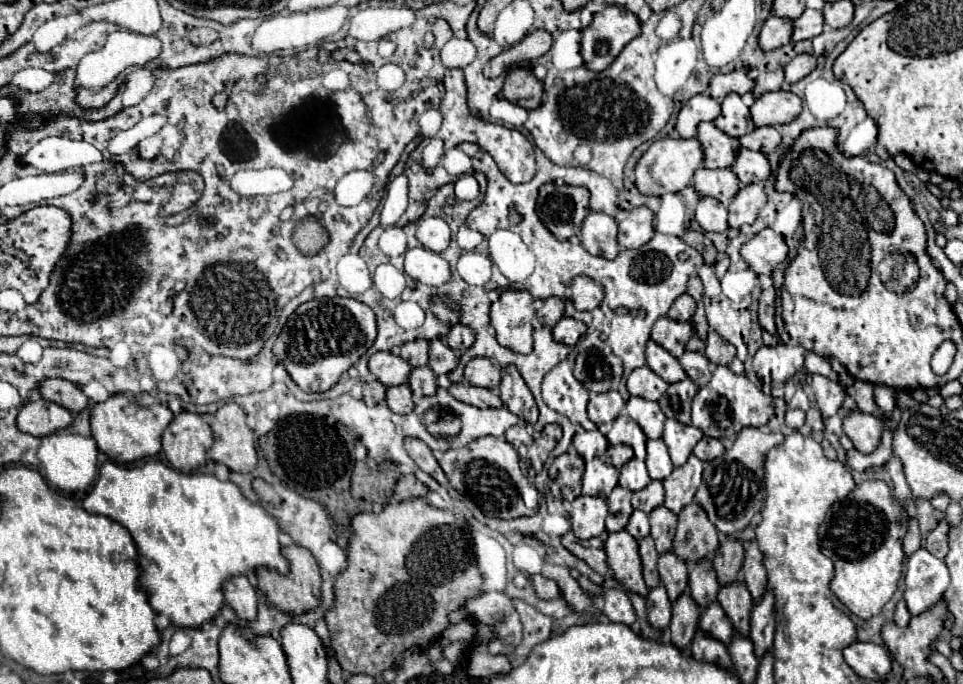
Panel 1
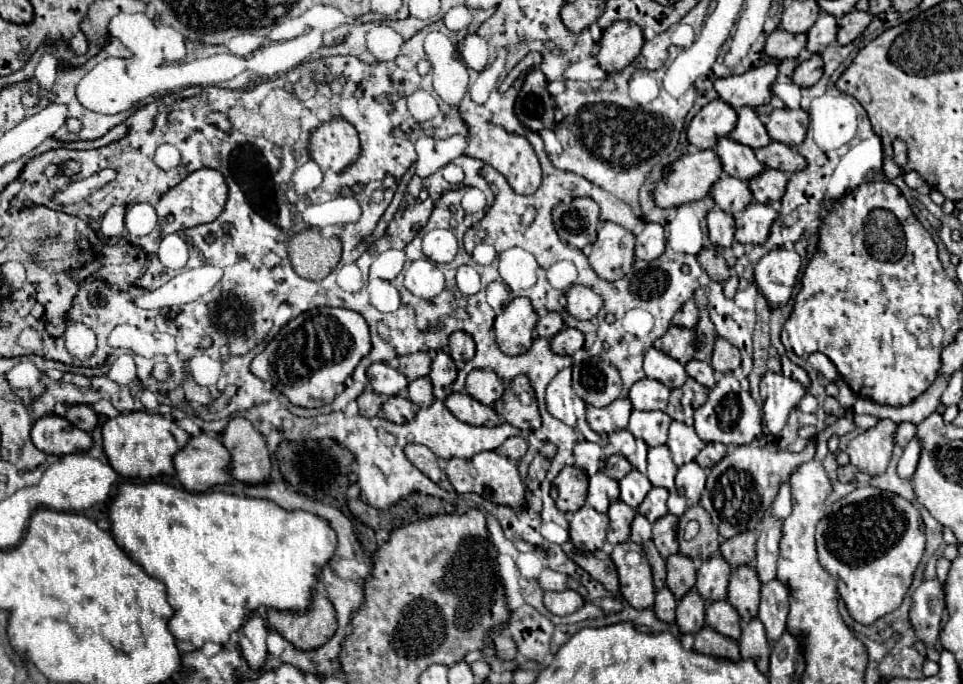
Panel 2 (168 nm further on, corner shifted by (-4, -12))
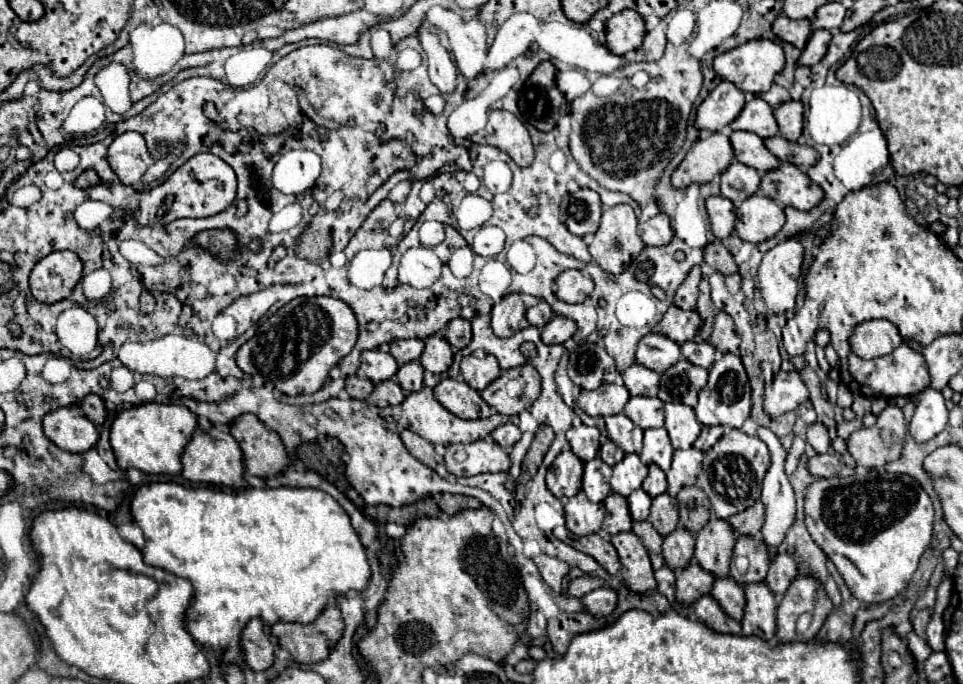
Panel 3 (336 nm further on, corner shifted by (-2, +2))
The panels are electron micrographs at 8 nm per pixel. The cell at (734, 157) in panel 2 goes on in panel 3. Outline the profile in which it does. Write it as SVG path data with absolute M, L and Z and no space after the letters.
M733 132L731 134L731 144L733 144L733 150L735 150L735 158L755 170L759 170L761 174L765 172L771 172L775 168L779 168L779 158L773 156L763 138L759 138L757 134L753 132Z

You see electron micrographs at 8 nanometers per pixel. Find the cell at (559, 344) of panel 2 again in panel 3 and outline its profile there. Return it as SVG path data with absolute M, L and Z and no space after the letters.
M553 316L541 330L541 340L545 344L563 344L577 330L577 324L565 316Z

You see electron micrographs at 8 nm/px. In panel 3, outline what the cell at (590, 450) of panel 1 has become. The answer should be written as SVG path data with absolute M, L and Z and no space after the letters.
M589 426L569 428L567 442L571 444L571 450L583 462L589 462L599 454L599 430L597 428L589 428Z

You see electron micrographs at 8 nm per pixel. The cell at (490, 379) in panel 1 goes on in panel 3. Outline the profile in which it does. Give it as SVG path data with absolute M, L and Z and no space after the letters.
M487 354L483 358L477 358L477 356L465 356L461 360L461 374L463 374L463 380L475 388L475 390L483 390L487 388L495 378L499 378L501 374L501 368L499 368L499 362L495 360L495 356Z

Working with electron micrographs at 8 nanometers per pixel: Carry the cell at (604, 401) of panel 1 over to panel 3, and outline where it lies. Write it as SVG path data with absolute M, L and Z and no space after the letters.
M601 384L597 390L581 390L577 404L589 416L611 416L623 412L629 392L623 384Z

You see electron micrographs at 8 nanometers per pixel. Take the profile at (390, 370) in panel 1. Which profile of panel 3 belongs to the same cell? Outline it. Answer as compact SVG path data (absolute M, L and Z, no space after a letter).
M367 350L361 352L361 370L365 372L365 376L377 384L383 380L389 380L395 376L397 372L397 362L391 354L385 354L381 350Z

